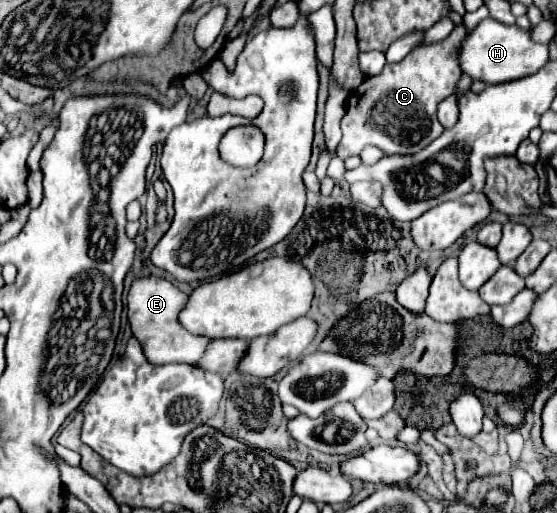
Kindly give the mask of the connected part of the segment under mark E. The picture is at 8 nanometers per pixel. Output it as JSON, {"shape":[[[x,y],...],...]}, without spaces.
{"shape":[[[148,276],[148,278],[136,278],[128,290],[128,322],[132,328],[132,334],[138,338],[144,356],[148,356],[148,362],[154,364],[170,364],[170,362],[186,362],[186,364],[196,364],[204,350],[206,344],[210,342],[204,336],[194,336],[186,332],[178,324],[178,312],[186,304],[186,294],[180,292],[172,282],[158,278],[158,276]]]}

